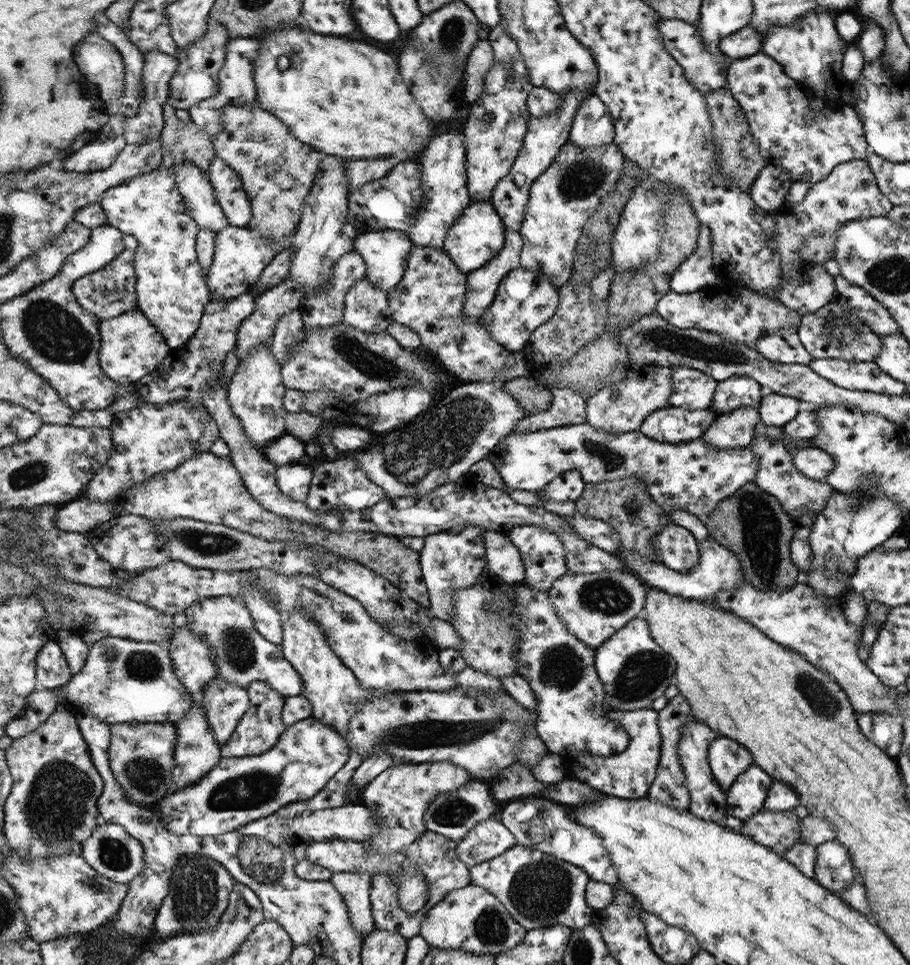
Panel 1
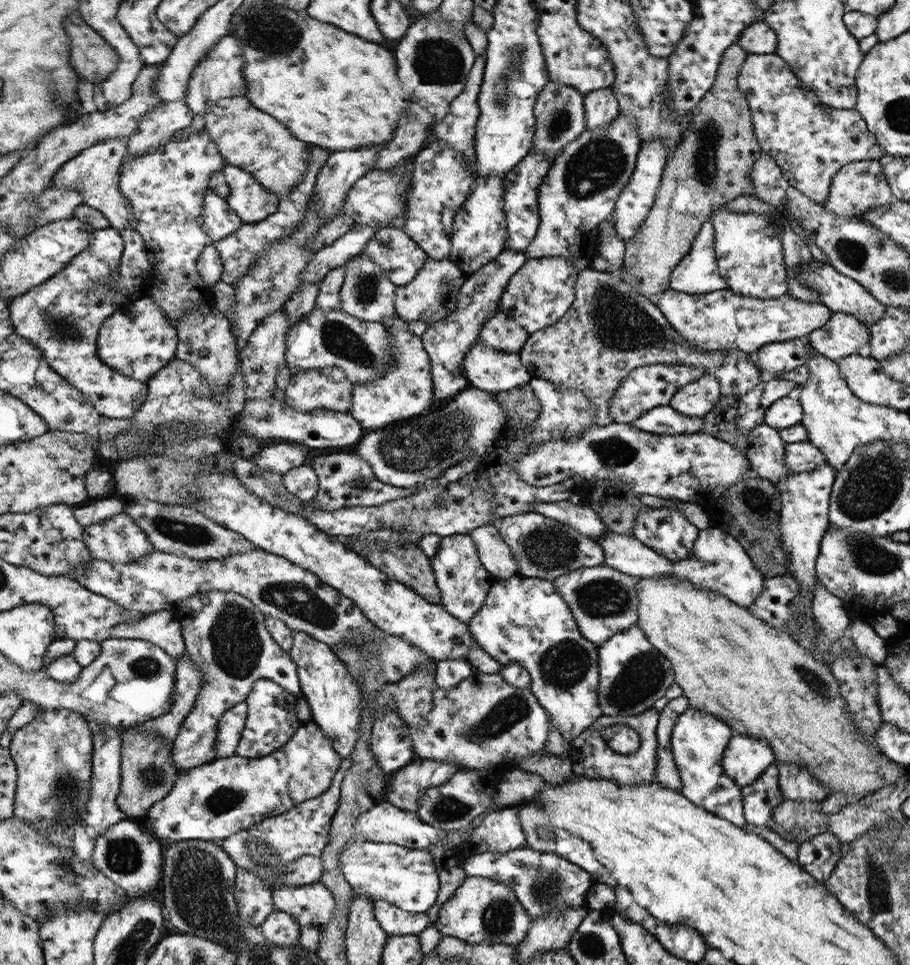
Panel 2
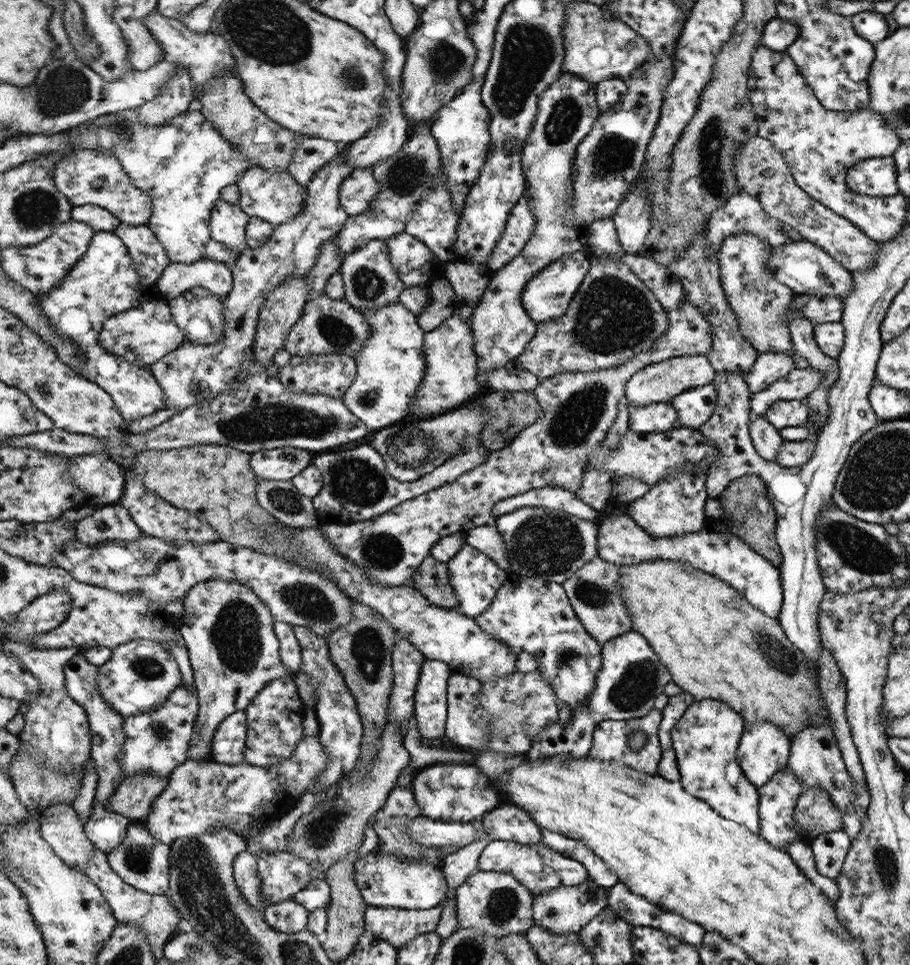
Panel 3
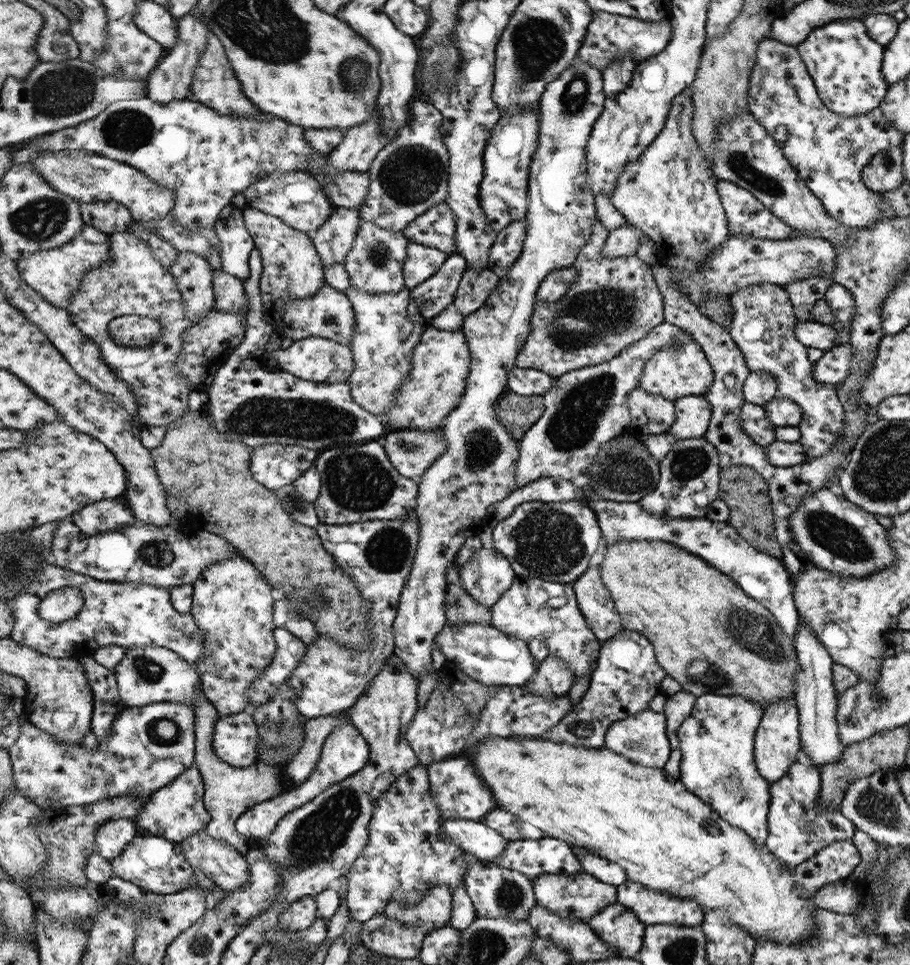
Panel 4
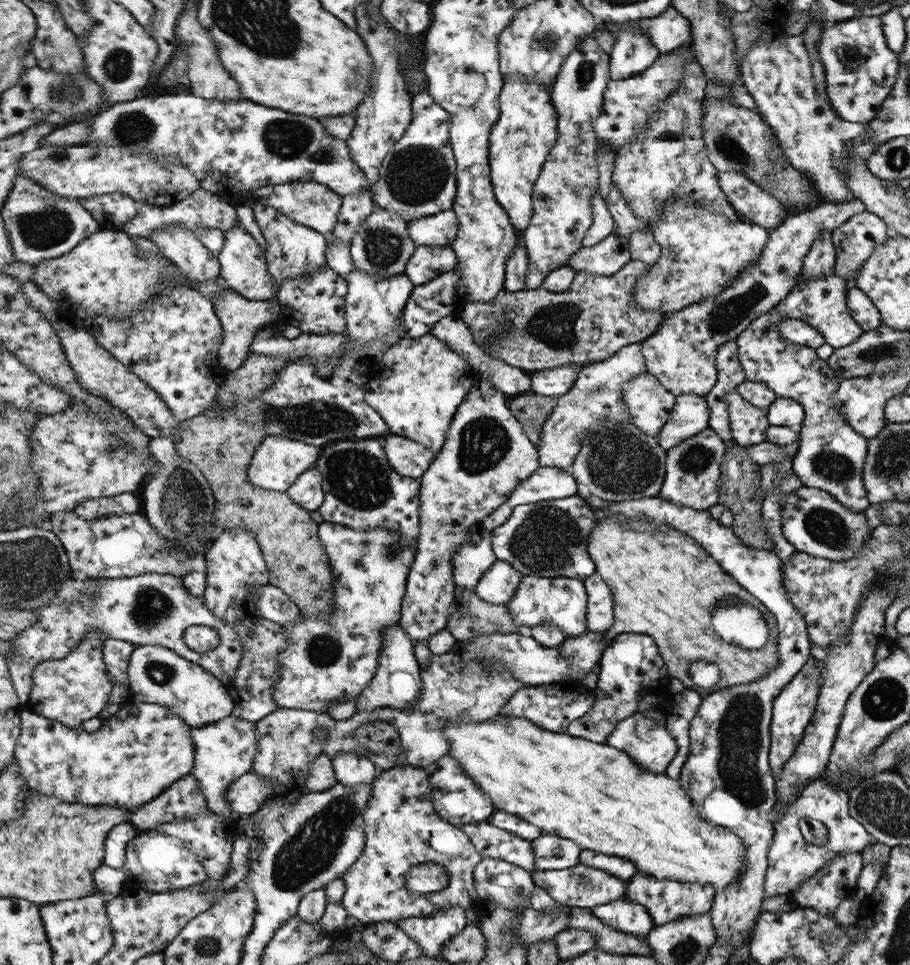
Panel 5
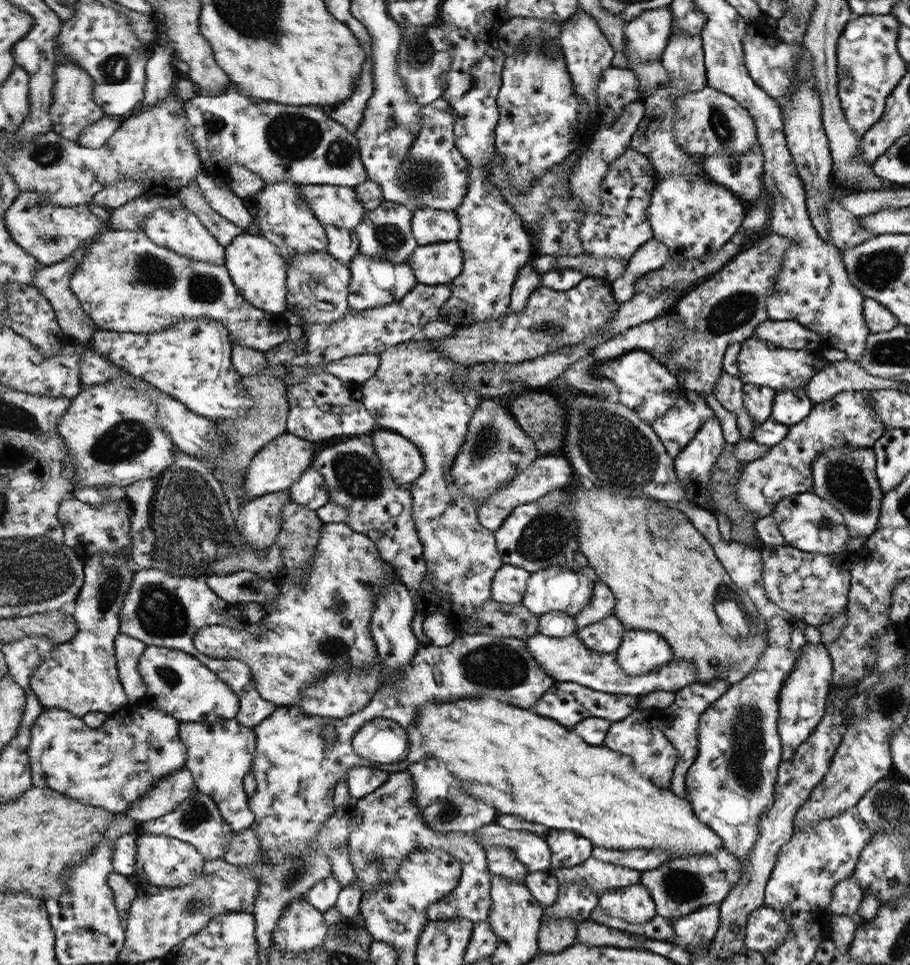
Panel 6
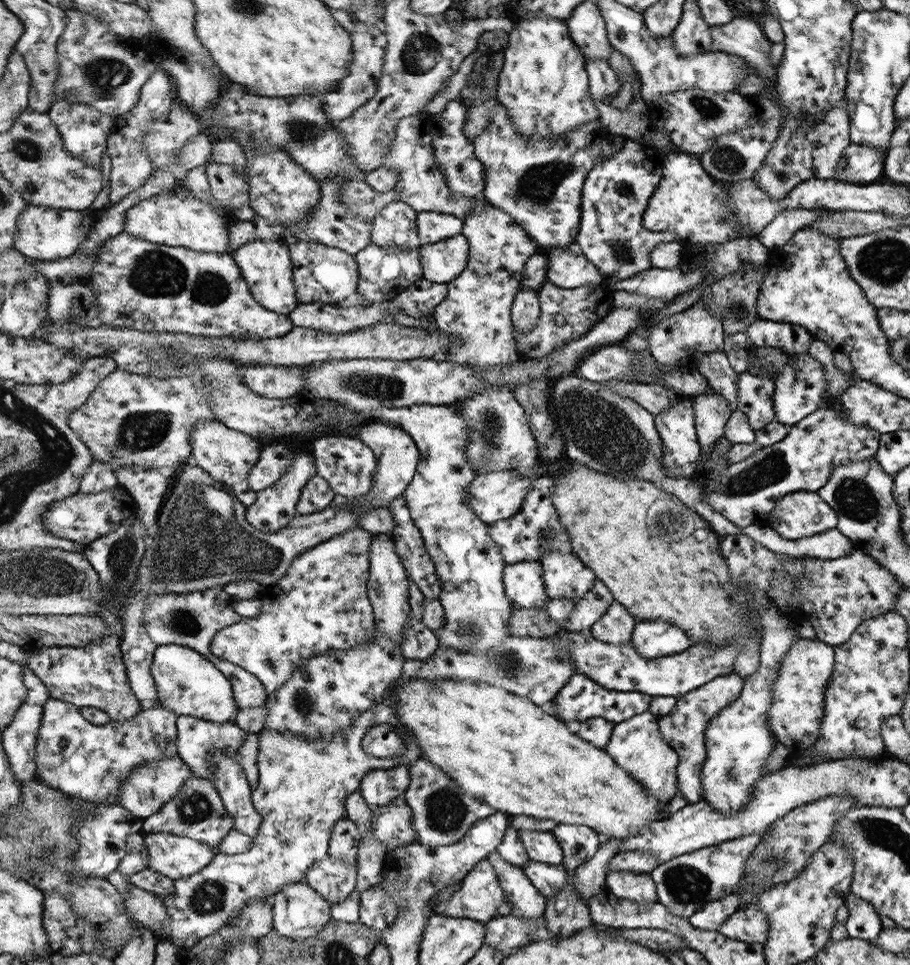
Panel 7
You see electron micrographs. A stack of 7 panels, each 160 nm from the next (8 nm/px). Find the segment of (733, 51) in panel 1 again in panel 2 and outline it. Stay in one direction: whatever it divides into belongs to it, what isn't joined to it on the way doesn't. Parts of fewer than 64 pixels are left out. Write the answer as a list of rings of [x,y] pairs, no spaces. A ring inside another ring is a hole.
[[[760,20],[749,24],[737,38],[748,54],[774,53],[778,46],[777,31],[769,27],[768,22]]]

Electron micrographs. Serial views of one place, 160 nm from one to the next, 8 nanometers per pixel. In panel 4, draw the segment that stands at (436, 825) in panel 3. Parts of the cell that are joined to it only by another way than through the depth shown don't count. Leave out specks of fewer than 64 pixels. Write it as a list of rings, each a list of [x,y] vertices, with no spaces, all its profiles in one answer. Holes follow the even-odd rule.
[[[445,819],[441,824],[443,834],[452,838],[468,854],[478,857],[479,861],[496,860],[505,852],[510,840],[493,827],[482,821],[464,819]]]

